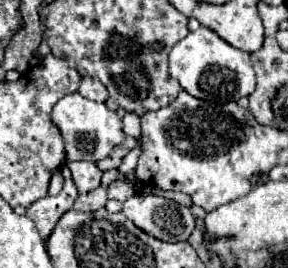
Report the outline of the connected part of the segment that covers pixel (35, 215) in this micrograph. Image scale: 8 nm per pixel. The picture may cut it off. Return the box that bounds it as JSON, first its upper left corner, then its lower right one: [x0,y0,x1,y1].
[26,166,78,240]

